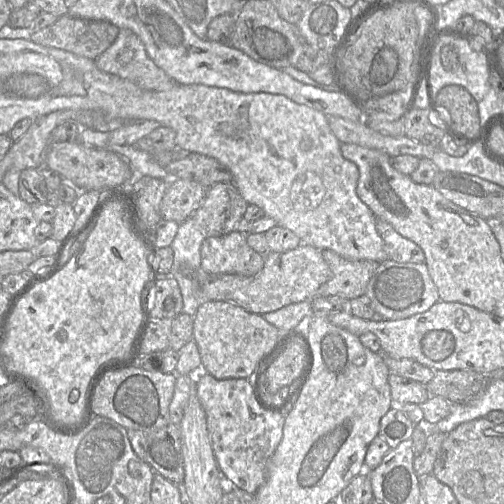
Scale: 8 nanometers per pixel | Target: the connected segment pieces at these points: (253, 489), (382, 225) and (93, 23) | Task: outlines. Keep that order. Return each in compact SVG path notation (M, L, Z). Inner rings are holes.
M199 372L196 393L206 413L211 445L225 481L229 486L255 494L265 483L268 461L282 440L285 414L261 407L246 378L219 380Z
M376 219L376 228L383 239L387 258L398 263L425 263L423 250L400 235L389 223Z
M64 15L53 25L34 31L31 41L95 60L113 44L119 30L116 25L108 21Z

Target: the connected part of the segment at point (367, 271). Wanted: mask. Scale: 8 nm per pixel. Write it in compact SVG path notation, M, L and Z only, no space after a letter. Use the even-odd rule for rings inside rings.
M321 250L323 258L332 271L332 278L320 286L316 296L342 296L351 300L365 295L368 283L378 268L380 262L371 260L351 261L347 260L332 250Z

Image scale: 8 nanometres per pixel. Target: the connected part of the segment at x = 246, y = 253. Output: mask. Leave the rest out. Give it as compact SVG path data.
M232 231L224 236L207 237L200 249L202 271L207 275L254 276L259 273L265 256L247 244L246 235Z

